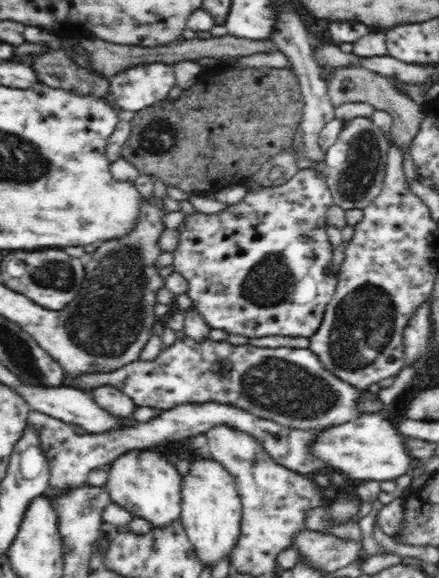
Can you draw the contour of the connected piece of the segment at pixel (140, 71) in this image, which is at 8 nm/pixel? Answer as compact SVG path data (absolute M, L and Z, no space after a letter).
M156 61L125 68L108 80L115 102L127 115L165 101L176 76L171 64Z

